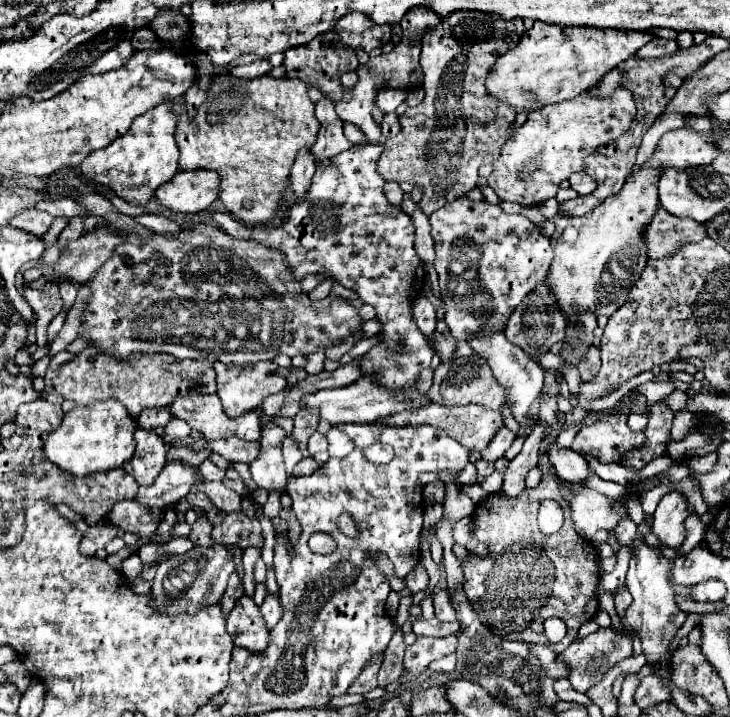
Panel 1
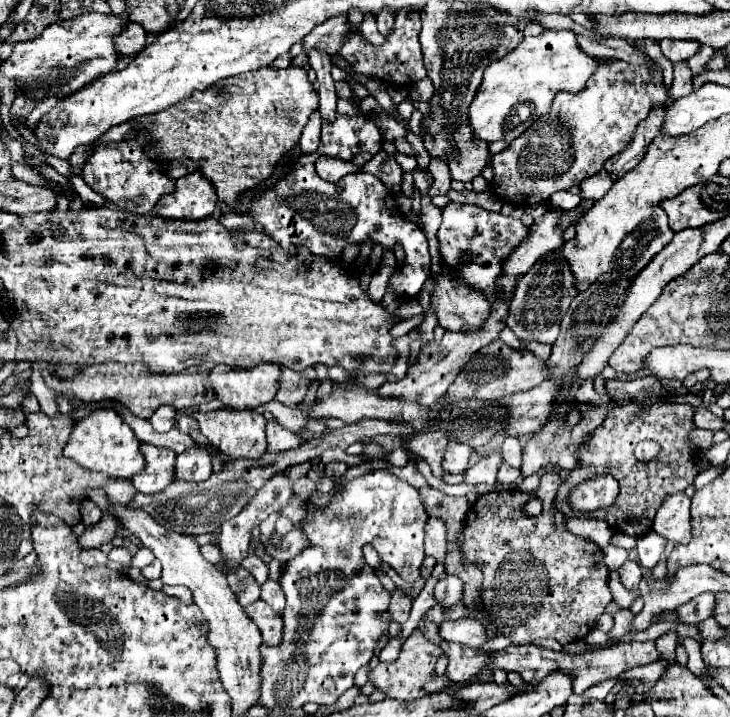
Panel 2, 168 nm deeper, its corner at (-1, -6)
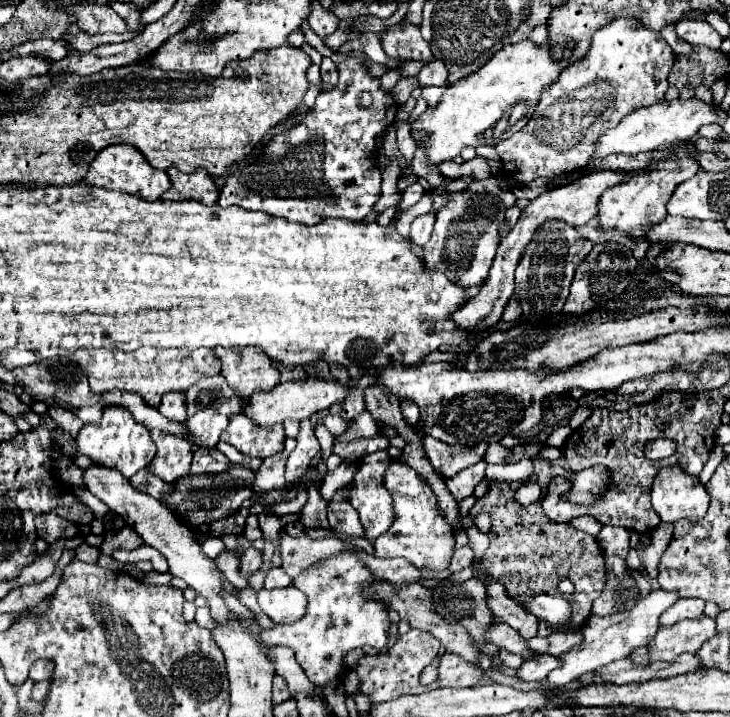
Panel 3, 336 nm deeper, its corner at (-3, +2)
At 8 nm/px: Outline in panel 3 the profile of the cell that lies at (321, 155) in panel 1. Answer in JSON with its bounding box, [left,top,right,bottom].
[309,2,337,40]

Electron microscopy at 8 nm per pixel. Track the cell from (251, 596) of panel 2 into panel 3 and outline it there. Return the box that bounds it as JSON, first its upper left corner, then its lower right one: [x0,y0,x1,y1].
[239,548,261,578]

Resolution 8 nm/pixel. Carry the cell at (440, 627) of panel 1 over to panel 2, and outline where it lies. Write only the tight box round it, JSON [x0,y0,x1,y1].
[441,618,487,648]

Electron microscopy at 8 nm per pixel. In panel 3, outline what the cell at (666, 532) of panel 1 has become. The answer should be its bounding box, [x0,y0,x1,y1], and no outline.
[651,466,709,522]

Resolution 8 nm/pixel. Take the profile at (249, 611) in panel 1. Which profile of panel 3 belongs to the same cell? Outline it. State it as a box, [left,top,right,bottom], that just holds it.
[259,588,307,624]

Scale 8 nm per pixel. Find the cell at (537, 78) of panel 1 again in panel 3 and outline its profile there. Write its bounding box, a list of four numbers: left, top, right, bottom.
[411,40,575,164]

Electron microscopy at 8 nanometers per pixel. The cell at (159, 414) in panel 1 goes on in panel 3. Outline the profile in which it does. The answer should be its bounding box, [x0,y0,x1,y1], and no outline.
[159,392,185,422]

